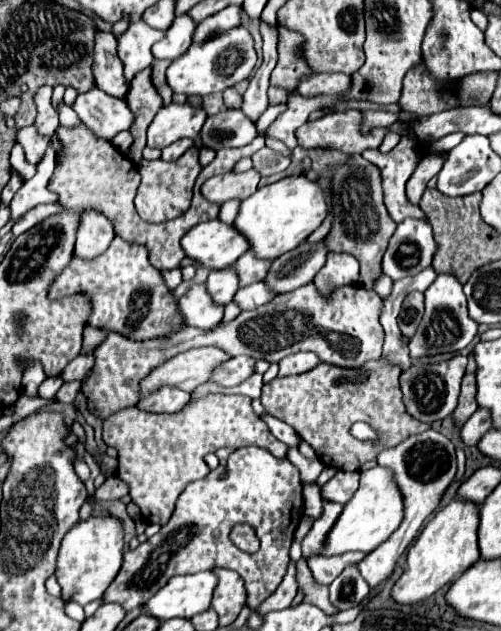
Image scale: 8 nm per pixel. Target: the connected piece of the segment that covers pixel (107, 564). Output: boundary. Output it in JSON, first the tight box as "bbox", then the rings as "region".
{"bbox":[55,513,125,605],"region":[[[111,513],[91,515],[89,519],[79,519],[61,541],[57,555],[55,577],[63,589],[65,601],[77,601],[79,605],[87,605],[89,601],[101,597],[109,583],[121,569],[123,547],[125,547],[125,531],[123,521]]]}

